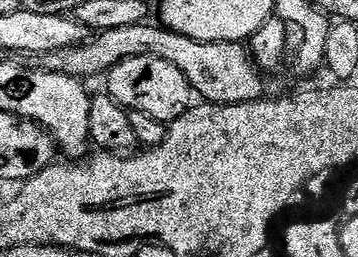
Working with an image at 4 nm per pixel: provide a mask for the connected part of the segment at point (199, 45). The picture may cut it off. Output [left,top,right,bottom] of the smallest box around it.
[45,21,267,107]

